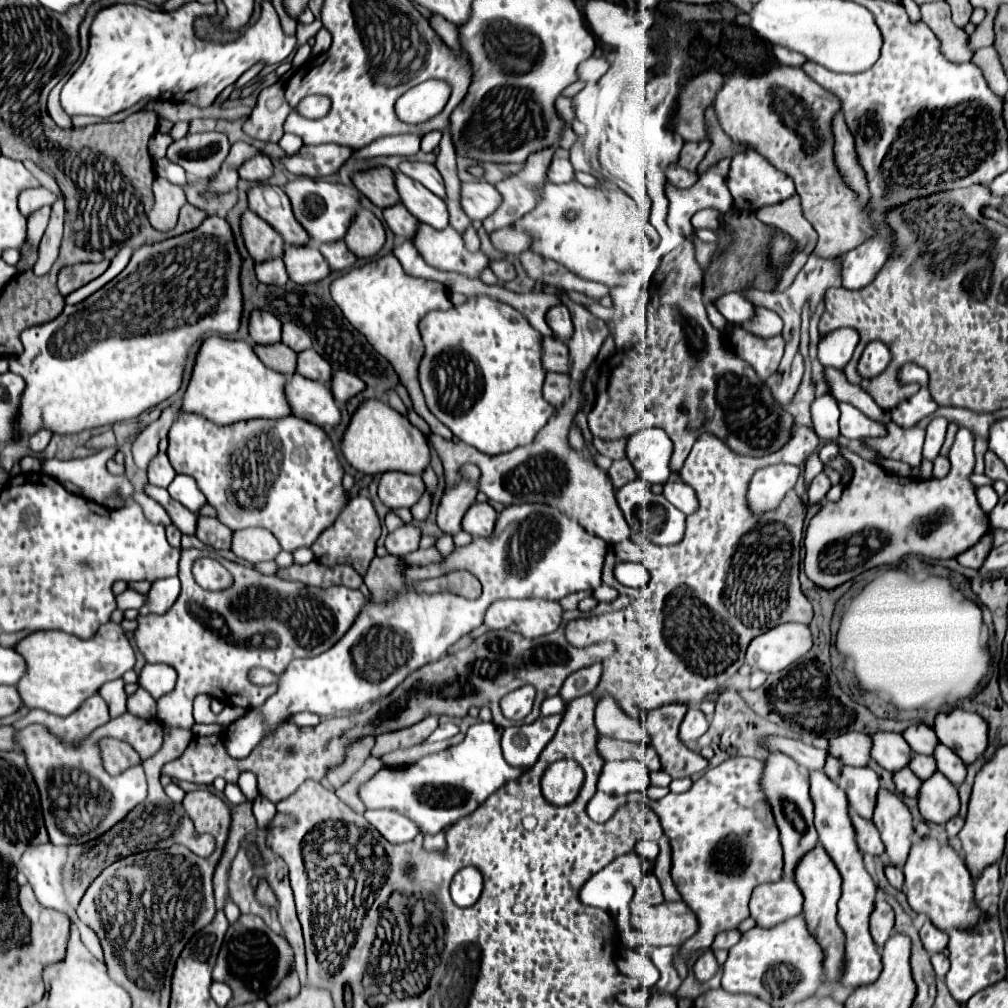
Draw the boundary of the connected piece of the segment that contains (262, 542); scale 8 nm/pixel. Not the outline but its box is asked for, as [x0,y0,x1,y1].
[230,529,282,563]

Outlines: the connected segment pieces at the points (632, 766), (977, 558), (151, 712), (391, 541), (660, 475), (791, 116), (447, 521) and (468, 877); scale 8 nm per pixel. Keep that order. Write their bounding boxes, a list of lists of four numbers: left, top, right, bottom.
[[598,759,650,795],[954,531,992,569],[127,687,157,717],[386,523,422,557],[626,429,672,483],[714,65,870,255],[438,465,480,535],[452,867,482,907]]

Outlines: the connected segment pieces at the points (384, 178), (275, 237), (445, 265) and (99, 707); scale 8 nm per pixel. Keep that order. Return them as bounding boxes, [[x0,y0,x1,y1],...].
[[352,167,400,209],[240,211,284,261],[412,223,488,277],[12,695,110,745]]

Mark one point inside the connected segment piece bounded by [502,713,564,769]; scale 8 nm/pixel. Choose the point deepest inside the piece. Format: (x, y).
(522, 745)

